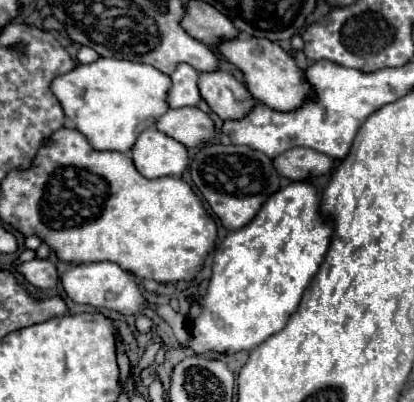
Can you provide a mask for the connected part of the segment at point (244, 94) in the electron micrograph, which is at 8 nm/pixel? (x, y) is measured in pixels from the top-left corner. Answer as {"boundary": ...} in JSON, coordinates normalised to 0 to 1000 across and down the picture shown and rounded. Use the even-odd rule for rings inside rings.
{"boundary":[[[486,182],[481,216],[486,241],[500,251],[510,276],[524,281],[539,301],[587,296],[616,266],[616,241],[558,182]]]}

